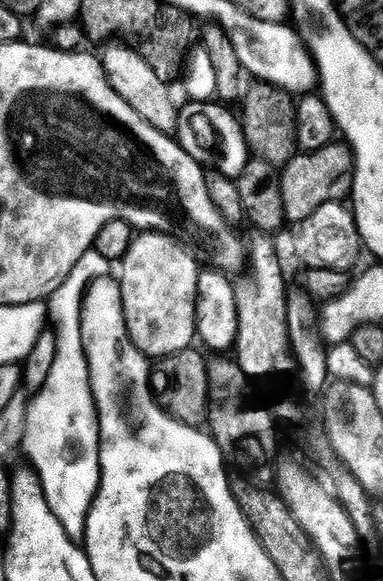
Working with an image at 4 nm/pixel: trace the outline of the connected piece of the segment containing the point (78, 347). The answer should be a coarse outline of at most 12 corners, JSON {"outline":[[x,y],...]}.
{"outline":[[78,258],[50,297],[56,354],[23,455],[70,539],[100,493],[100,419],[80,313],[113,261]]}

